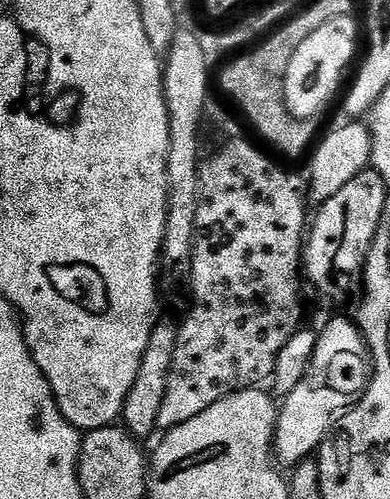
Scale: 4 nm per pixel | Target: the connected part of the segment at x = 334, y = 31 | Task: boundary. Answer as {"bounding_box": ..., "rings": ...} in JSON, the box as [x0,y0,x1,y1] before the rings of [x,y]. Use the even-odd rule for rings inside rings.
{"bounding_box":[285,17,361,120],"rings":[[[337,17],[329,25],[321,25],[313,37],[297,48],[293,61],[289,61],[289,73],[285,73],[285,105],[289,113],[298,119],[314,120],[331,103],[331,98],[339,91],[339,82],[343,79],[343,70],[351,63],[355,55],[355,38],[361,31],[355,28],[352,17]]]}

